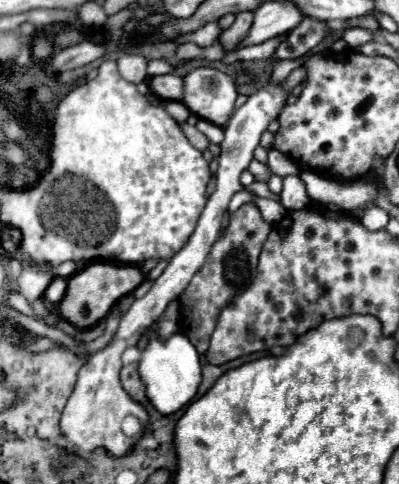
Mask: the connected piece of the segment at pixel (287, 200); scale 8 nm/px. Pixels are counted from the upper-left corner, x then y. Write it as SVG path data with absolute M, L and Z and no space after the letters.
M296 174L284 176L284 186L282 186L282 192L280 192L280 202L288 210L302 210L304 206L310 204L310 196L308 196L306 186L304 186L300 176L296 176Z

